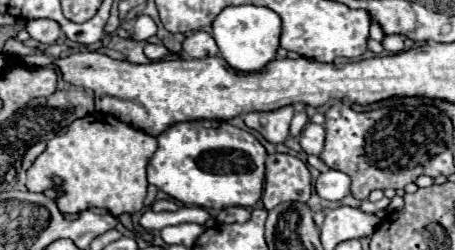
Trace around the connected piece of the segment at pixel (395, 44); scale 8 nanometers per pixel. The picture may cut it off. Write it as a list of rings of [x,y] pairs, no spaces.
[[[384,35],[384,39],[380,43],[390,53],[400,53],[404,49],[404,37],[402,35]]]

